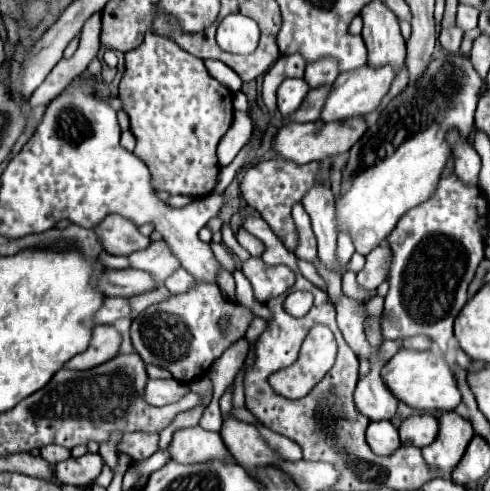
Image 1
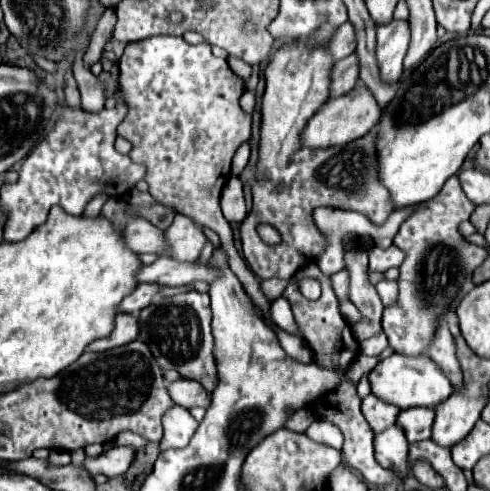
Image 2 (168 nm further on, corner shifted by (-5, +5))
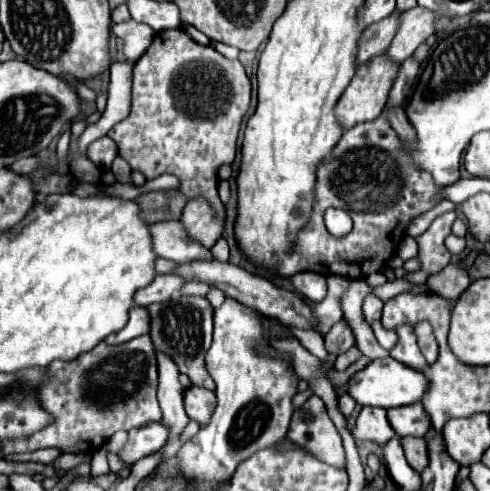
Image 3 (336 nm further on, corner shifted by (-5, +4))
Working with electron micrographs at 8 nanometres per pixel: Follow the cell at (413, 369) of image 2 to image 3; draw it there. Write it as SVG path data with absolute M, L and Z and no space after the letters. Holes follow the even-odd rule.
M383 358L369 362L363 370L355 372L349 378L347 394L359 404L359 406L379 406L379 408L395 408L395 406L407 406L421 400L421 394L427 390L427 380L423 372L415 372L409 366L403 366L395 358Z

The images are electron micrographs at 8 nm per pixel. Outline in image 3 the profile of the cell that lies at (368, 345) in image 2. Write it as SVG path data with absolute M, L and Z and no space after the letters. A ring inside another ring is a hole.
M375 322L371 328L373 328L375 336L377 336L377 342L379 342L383 348L391 350L391 348L397 344L397 332L393 332L393 330L385 330L379 322Z

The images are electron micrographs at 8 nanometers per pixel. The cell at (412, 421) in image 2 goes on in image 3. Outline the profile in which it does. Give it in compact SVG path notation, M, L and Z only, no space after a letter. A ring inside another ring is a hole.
M421 402L399 406L399 408L389 408L387 420L399 436L425 436L425 432L431 426L429 416L425 408L421 406Z

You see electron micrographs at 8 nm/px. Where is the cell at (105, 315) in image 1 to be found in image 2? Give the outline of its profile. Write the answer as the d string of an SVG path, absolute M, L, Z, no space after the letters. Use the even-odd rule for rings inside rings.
M139 283L133 293L129 293L117 307L119 313L131 313L131 315L139 315L139 311L143 307L147 307L153 299L153 293L159 291L159 285L149 285L149 283Z

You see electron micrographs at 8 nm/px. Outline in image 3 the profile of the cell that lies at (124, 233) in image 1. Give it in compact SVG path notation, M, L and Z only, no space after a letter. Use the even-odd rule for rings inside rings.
M179 220L151 224L151 236L153 236L153 248L161 258L169 258L179 264L213 260L211 250L195 242Z

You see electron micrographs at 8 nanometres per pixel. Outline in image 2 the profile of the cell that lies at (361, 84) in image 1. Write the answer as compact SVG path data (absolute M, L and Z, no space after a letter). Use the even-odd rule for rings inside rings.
M393 21L393 25L377 27L377 65L381 73L381 83L397 83L401 79L407 45L407 21Z

